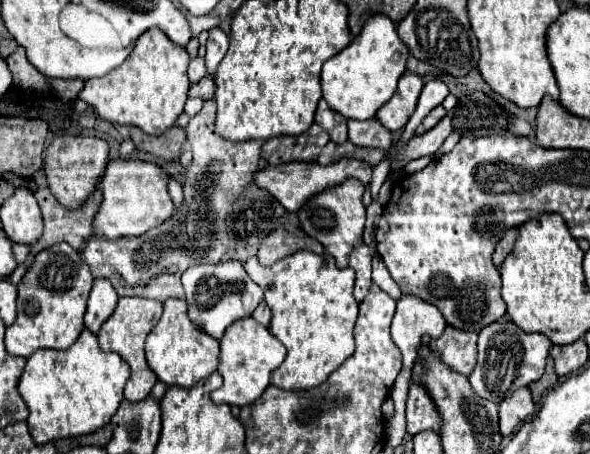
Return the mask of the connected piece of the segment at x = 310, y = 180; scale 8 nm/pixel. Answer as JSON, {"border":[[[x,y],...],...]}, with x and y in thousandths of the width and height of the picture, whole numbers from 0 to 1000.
{"border":[[[581,348],[581,352],[558,361],[558,366],[544,366],[537,357],[490,357],[483,366],[446,366],[432,379],[429,396],[432,396],[436,410],[459,423],[490,467],[503,467],[520,436],[527,436],[531,427],[537,427],[551,414],[575,405],[585,392],[595,392],[595,388],[608,392],[622,410],[629,401],[629,374],[632,370],[625,361],[602,352],[602,348]]]}

